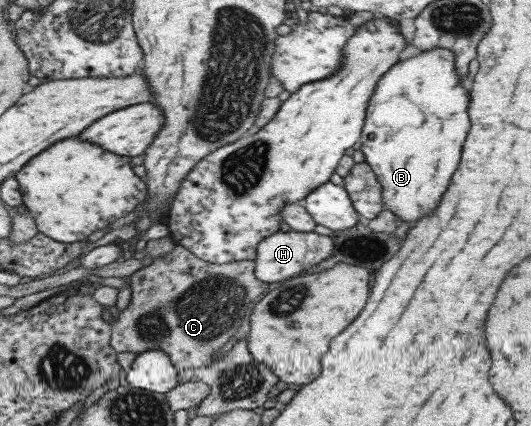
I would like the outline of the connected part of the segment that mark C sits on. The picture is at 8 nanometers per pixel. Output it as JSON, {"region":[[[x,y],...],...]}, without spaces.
{"region":[[[175,244],[167,255],[146,261],[144,266],[130,275],[131,297],[127,306],[119,312],[117,320],[110,325],[109,345],[116,353],[161,350],[169,356],[176,370],[197,368],[201,364],[205,366],[213,360],[215,351],[229,340],[229,336],[233,336],[237,324],[241,324],[241,316],[251,312],[254,304],[269,290],[267,284],[257,280],[253,261],[209,264]]]}

